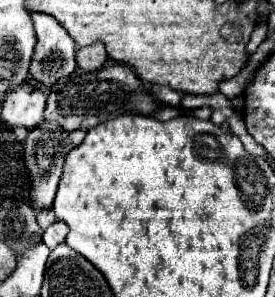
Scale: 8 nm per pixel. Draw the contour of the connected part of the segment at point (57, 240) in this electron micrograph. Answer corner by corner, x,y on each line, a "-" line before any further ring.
56,221
56,223
52,223
52,225
44,231
42,237
44,237
46,247
48,247
48,249
54,249
56,245
60,245
60,243
66,239
66,235
68,235
68,225

